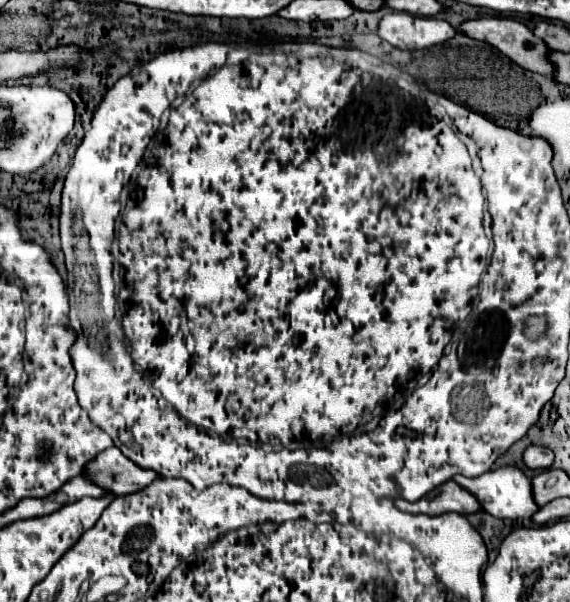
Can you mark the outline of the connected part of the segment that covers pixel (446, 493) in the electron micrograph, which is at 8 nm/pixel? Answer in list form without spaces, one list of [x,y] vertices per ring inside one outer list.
[[[453,481],[443,483],[441,487],[433,489],[429,495],[421,497],[417,503],[409,503],[405,499],[395,499],[393,503],[399,511],[415,513],[415,515],[417,513],[441,515],[441,513],[449,513],[449,511],[467,515],[467,513],[473,513],[473,511],[481,511],[481,507],[473,499],[473,495],[469,495],[469,491],[465,491],[463,487],[459,487]]]

